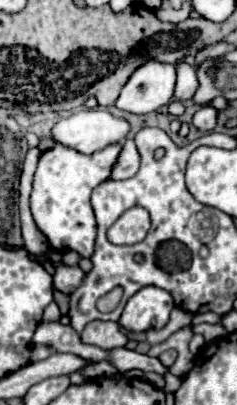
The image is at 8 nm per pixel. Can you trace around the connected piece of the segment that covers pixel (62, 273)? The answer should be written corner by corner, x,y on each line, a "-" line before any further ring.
48,250
48,254
50,254
50,258
52,258
54,266
56,266
54,288
56,288
58,292
64,292
66,296
70,296
70,294
84,282
84,272
82,272
78,266
70,268
70,266
60,264
60,254
58,254
58,252

